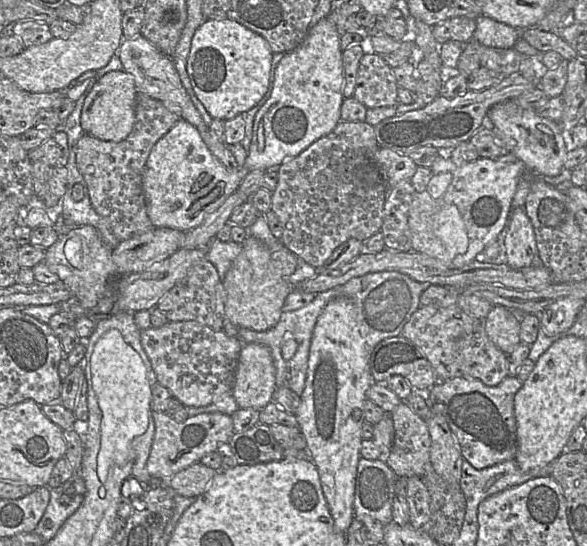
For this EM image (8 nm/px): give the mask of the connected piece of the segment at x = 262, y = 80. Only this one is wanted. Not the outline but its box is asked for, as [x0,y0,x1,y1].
[187,20,273,120]

